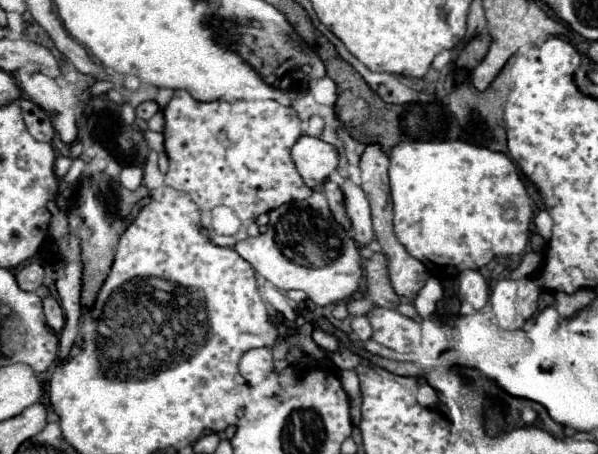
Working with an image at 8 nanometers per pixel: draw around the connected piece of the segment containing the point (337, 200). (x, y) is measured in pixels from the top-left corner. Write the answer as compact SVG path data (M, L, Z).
M325 182L323 184L323 192L325 192L325 196L327 196L327 200L329 200L329 208L331 208L331 214L333 214L333 218L335 218L335 222L337 224L341 224L345 230L349 230L349 220L347 220L347 216L345 216L345 208L343 208L343 192L341 192L341 188L337 186L337 184L333 184L333 182Z

